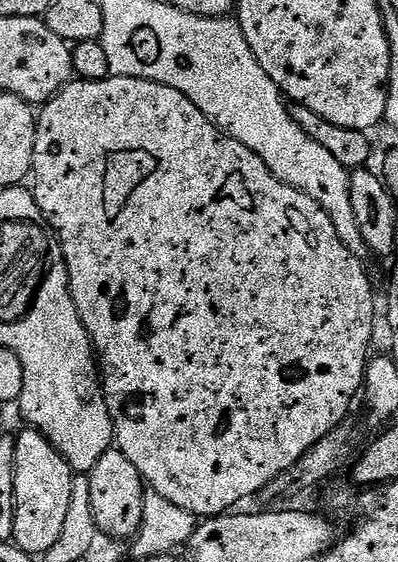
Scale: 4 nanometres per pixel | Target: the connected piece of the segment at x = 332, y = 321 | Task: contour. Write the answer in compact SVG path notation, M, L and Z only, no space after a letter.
M115 75L99 81L77 79L70 81L55 98L44 104L40 108L36 120L37 132L35 133L31 172L33 199L61 242L69 274L71 297L75 301L77 312L87 329L89 338L93 341L93 349L100 363L99 370L103 376L107 409L111 413L113 422L116 450L125 454L127 461L131 461L131 465L135 465L142 480L148 484L151 490L167 497L167 501L171 501L171 505L179 505L179 509L187 509L192 515L198 517L212 517L232 512L236 508L233 507L236 503L241 503L244 499L259 494L264 487L266 490L273 484L275 477L279 477L279 473L291 469L291 465L295 465L295 461L304 457L307 449L311 449L320 439L327 437L327 433L331 433L346 422L345 414L348 413L353 398L356 395L358 398L359 392L362 390L365 381L365 365L371 358L369 342L373 339L373 283L369 280L364 265L361 264L364 262L355 253L351 253L351 249L347 249L347 245L343 245L339 233L335 233L335 225L331 225L331 217L327 217L327 213L314 199L307 197L307 193L279 181L279 177L275 177L271 173L271 169L267 169L267 165L263 165L261 158L255 153L251 153L251 149L247 149L247 145L235 141L229 135L222 135L221 130L202 111L195 109L195 105L191 105L191 101L187 101L187 97L183 97L183 93L179 93L179 89L171 89L167 85L159 85L155 81L123 77L122 75Z

